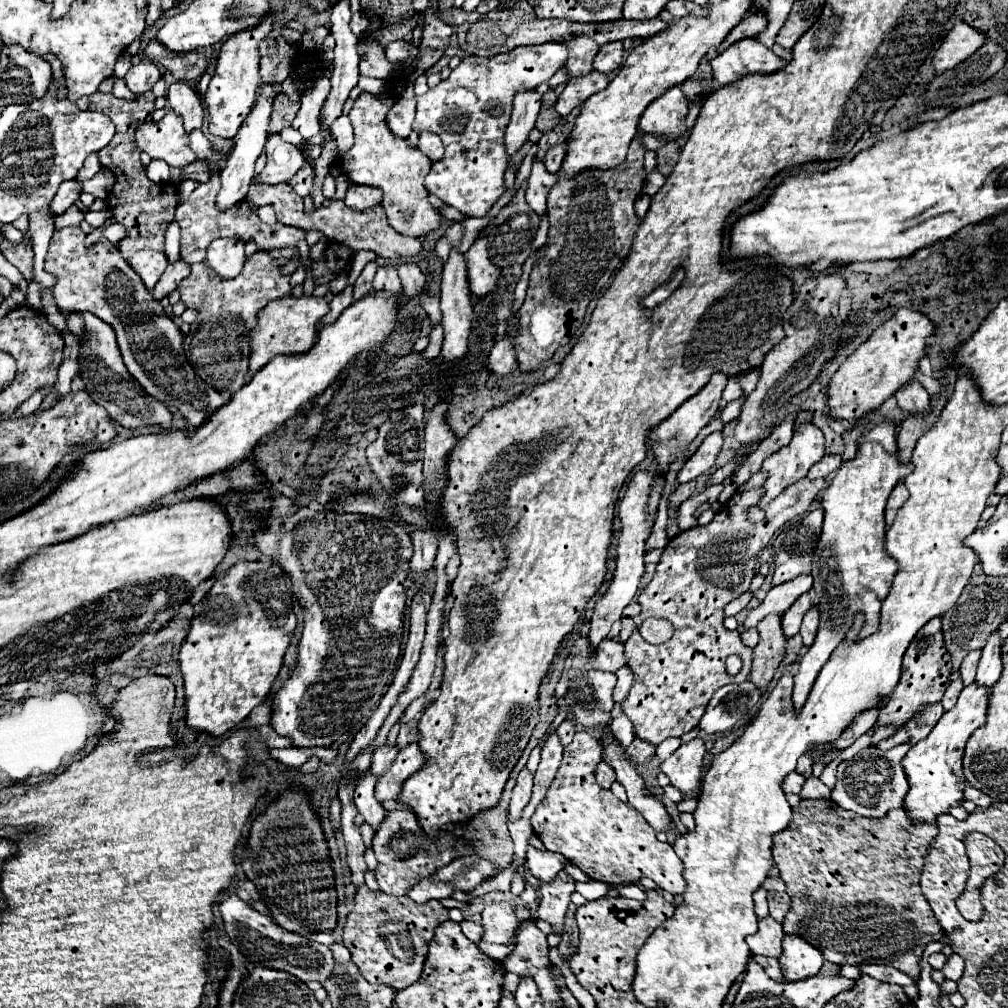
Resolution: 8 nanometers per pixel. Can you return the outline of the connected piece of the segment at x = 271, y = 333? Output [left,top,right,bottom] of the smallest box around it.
[250,296,328,374]

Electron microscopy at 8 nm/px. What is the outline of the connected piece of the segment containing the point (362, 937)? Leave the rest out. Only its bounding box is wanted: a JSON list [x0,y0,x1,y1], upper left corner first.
[344,886,448,990]

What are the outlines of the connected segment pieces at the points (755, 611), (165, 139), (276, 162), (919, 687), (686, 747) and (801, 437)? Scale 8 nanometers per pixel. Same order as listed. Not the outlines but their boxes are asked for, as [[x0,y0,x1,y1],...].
[[736,574,812,632],[136,112,196,168],[260,134,306,184],[876,618,952,730],[660,738,706,812],[758,424,824,508]]

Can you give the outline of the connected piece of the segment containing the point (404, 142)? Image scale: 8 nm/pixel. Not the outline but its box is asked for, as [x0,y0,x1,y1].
[336,76,440,238]

